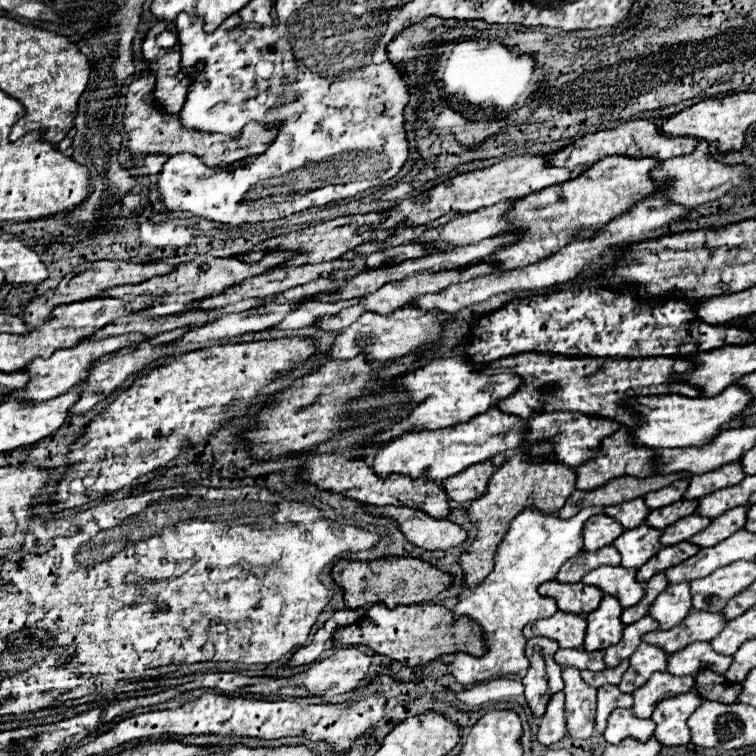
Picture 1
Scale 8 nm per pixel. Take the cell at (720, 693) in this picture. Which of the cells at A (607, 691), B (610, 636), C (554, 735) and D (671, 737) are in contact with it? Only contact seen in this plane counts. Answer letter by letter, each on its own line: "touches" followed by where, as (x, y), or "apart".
A: apart
B: apart
C: apart
D: touches (699, 693)

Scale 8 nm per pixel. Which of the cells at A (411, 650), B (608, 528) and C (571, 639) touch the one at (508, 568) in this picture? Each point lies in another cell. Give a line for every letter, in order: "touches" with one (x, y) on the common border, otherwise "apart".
A: touches (483, 635)
B: touches (583, 527)
C: touches (536, 619)

